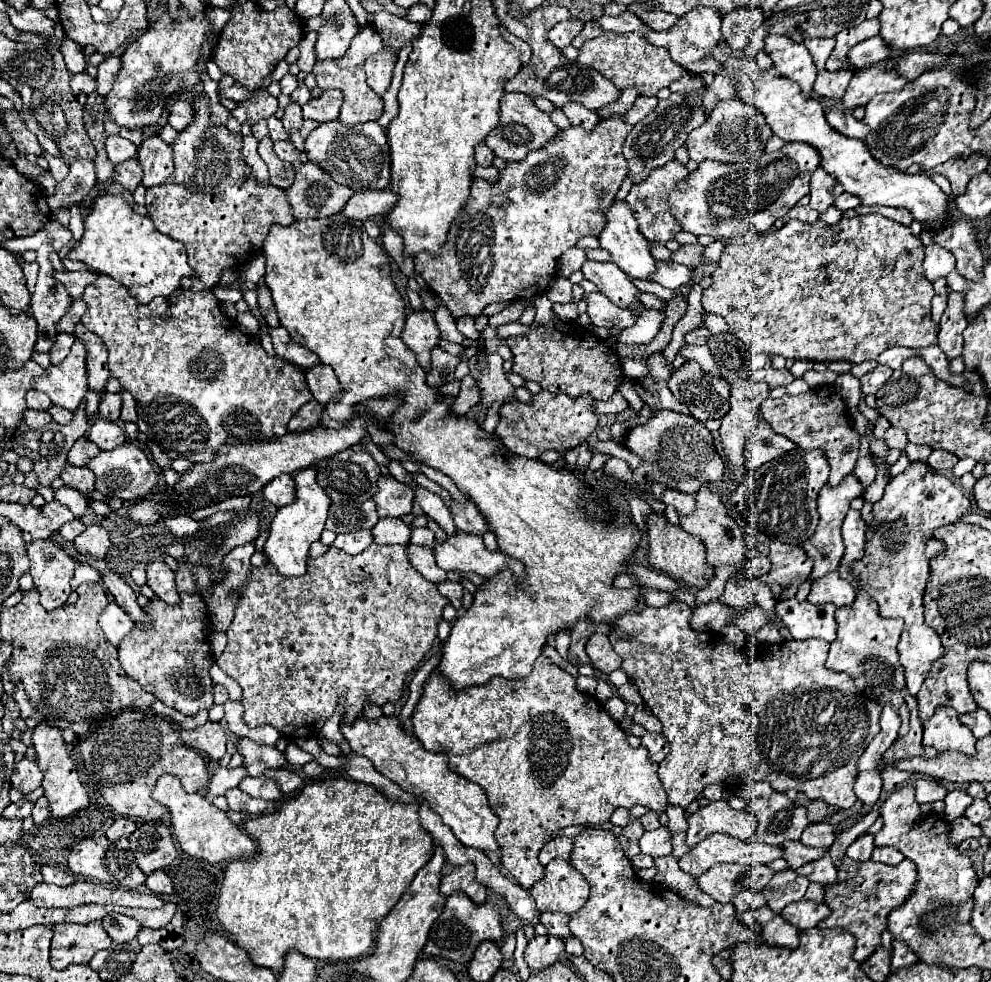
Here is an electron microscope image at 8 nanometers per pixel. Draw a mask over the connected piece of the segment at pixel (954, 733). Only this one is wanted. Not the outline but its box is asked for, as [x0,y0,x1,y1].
[923,707,975,755]

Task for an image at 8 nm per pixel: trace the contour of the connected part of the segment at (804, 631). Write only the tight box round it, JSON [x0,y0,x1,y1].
[775,597,835,643]

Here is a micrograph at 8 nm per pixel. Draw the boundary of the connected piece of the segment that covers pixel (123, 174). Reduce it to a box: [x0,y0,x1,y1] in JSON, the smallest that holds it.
[113,159,143,191]

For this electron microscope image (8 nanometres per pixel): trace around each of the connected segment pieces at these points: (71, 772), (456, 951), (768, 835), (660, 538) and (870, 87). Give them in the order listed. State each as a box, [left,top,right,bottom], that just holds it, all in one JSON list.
[[33,723,89,819],[425,891,503,963],[746,793,809,845],[647,513,713,589],[839,67,907,109]]

